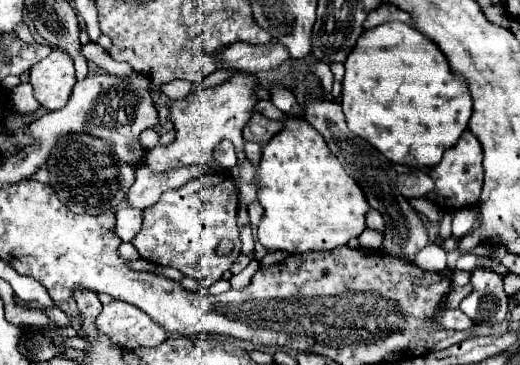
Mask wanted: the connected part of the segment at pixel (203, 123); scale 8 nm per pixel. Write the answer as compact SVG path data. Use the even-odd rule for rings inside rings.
M236 74L226 82L214 88L202 88L196 94L188 94L182 100L172 100L170 104L170 120L176 128L176 140L170 146L156 146L148 152L148 168L152 172L164 172L176 166L190 166L190 164L208 164L212 160L212 148L222 140L230 138L234 142L237 164L246 160L244 156L244 138L242 128L248 124L252 110L258 102L256 90L260 88L258 78L250 74Z

